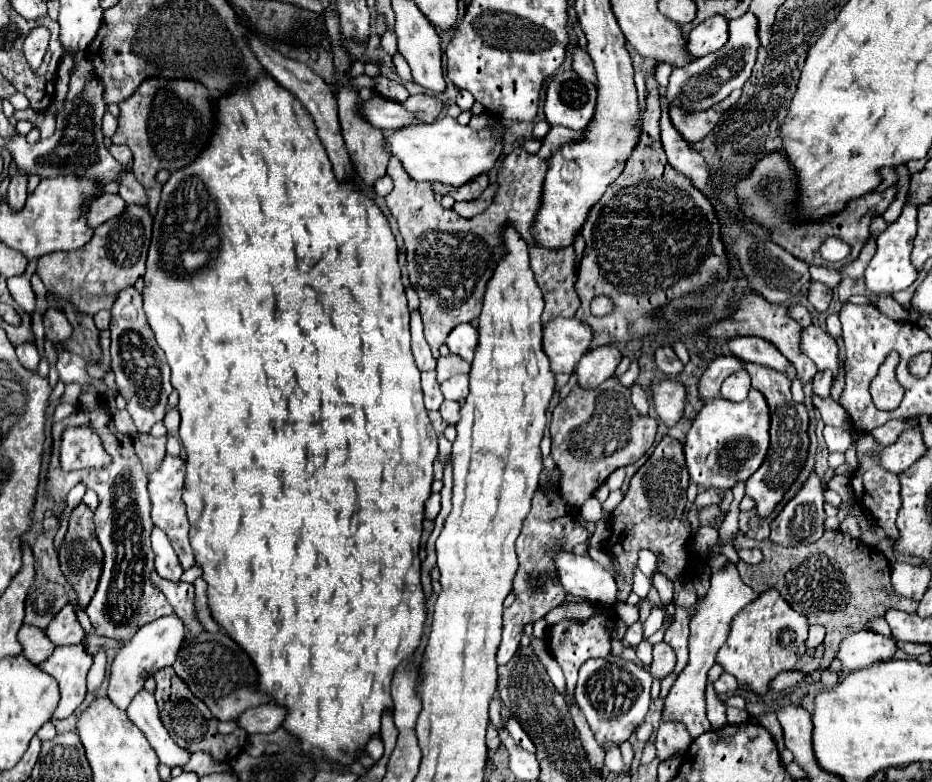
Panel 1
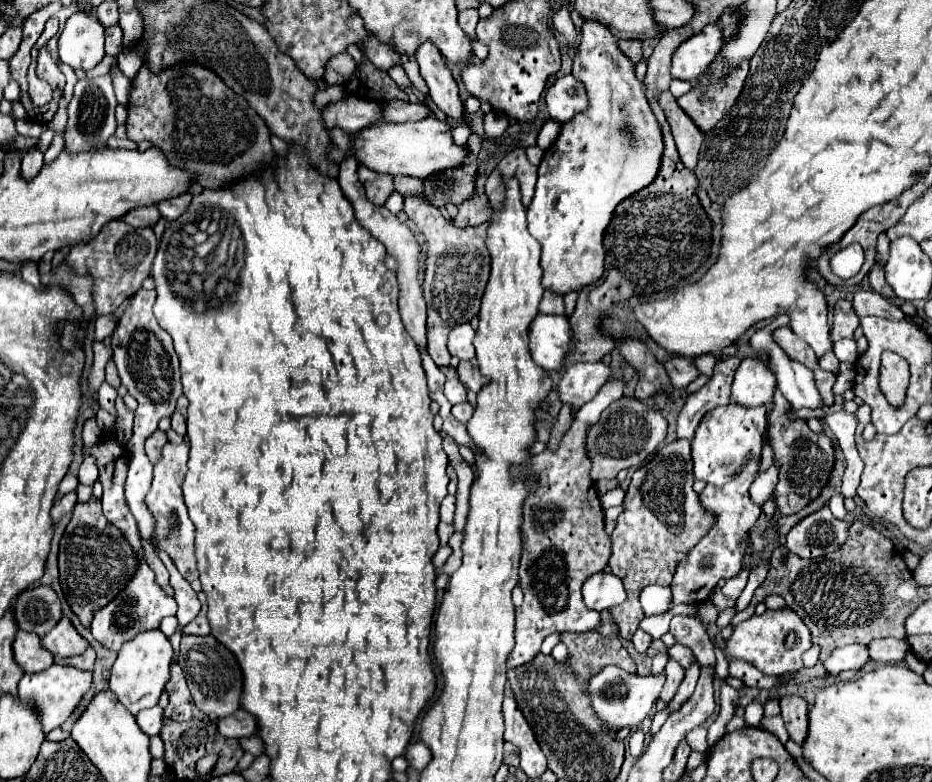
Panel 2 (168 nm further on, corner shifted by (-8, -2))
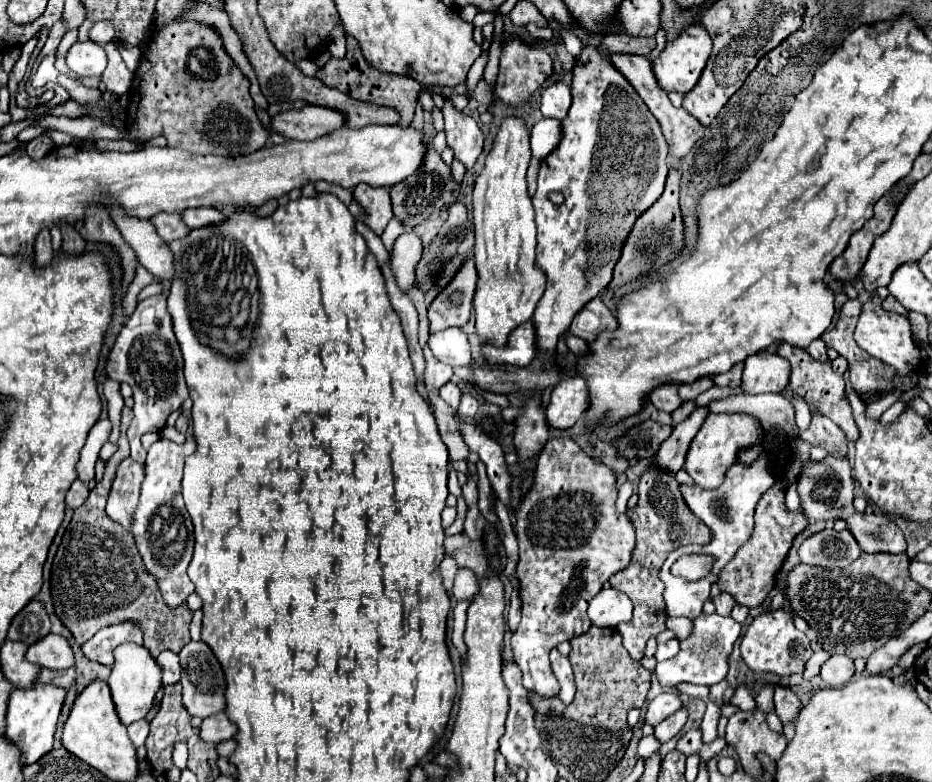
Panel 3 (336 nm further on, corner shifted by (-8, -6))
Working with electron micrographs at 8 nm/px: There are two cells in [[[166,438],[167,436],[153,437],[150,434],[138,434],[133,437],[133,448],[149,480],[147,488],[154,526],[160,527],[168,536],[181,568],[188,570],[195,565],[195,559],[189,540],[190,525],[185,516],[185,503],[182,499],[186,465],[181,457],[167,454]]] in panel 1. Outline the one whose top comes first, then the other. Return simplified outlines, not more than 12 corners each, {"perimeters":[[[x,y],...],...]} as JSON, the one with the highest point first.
{"perimeters":[[[167,436],[133,437],[133,448],[146,474],[167,454]],[[166,454],[147,474],[151,518],[181,568],[195,565],[182,499],[185,461]]]}

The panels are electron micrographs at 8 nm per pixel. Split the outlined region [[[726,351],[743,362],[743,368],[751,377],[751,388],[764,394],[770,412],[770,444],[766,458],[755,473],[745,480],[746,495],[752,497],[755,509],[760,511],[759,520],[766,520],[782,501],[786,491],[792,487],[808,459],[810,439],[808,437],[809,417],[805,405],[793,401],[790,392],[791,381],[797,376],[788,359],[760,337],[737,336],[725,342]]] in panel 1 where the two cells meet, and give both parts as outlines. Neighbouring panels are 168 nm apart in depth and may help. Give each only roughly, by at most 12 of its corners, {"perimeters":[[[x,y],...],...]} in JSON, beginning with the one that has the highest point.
{"perimeters":[[[760,337],[727,340],[726,351],[741,362],[757,363],[797,376],[788,359]],[[743,362],[770,412],[766,458],[745,480],[766,520],[808,459],[809,417],[788,376]]]}

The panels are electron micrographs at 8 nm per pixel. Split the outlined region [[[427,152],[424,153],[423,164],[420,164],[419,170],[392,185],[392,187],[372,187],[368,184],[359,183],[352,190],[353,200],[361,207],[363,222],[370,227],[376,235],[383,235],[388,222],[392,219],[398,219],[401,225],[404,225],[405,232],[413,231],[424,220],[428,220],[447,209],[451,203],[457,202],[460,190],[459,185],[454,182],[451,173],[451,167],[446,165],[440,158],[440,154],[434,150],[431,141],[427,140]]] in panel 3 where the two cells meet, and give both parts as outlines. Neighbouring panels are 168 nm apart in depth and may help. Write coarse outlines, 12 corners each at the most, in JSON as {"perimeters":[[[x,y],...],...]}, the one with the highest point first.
{"perimeters":[[[431,141],[419,170],[389,187],[393,218],[413,231],[457,202]],[[359,183],[352,190],[363,222],[383,235],[393,218],[389,188]]]}

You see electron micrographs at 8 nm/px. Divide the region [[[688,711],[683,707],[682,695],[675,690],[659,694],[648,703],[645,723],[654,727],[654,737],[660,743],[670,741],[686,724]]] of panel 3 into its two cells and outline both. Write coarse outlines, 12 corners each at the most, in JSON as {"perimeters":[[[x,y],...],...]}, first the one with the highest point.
{"perimeters":[[[668,690],[648,703],[644,721],[656,727],[679,711],[682,695]],[[679,711],[656,724],[654,737],[670,741],[684,727],[688,711]]]}

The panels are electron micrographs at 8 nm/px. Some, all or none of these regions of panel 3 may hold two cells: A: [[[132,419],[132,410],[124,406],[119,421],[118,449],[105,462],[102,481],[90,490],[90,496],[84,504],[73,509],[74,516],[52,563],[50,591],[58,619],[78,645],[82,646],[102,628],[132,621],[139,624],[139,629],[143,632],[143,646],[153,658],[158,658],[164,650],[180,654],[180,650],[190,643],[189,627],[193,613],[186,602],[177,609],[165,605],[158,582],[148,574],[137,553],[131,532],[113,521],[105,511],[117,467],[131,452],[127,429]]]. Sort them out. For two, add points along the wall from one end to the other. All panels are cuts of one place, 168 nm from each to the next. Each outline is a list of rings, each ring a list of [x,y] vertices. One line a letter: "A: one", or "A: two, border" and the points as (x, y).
A: one

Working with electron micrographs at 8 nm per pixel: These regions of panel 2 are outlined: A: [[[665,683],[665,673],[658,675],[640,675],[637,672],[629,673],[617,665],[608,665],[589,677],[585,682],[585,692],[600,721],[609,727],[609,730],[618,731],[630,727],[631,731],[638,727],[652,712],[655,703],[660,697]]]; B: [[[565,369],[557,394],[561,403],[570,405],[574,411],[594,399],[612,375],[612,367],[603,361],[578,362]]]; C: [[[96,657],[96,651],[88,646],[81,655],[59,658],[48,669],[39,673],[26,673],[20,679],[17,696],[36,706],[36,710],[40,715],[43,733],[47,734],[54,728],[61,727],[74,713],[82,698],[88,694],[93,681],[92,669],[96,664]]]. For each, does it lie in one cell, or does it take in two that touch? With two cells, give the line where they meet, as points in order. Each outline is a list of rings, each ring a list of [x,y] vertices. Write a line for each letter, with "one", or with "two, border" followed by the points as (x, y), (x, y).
A: one
B: one
C: two, border (56, 660), (62, 664), (91, 669)

